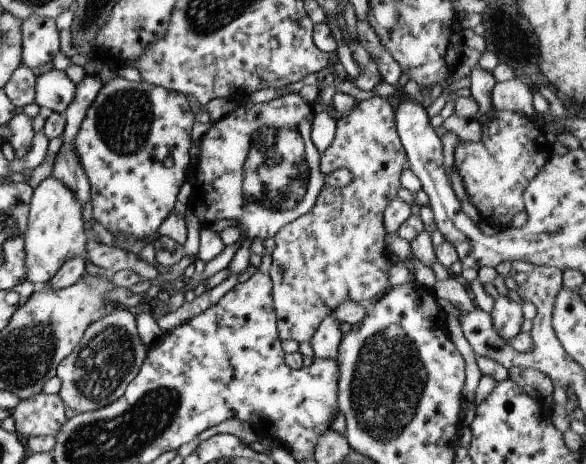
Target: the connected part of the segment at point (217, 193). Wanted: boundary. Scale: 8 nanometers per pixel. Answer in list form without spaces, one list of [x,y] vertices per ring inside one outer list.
[[[287,93],[280,98],[262,103],[241,104],[231,113],[210,123],[210,127],[199,138],[200,153],[193,166],[191,182],[193,192],[187,203],[201,226],[215,220],[233,220],[239,222],[239,228],[245,232],[240,247],[227,265],[227,272],[239,274],[251,269],[249,261],[251,240],[273,238],[279,228],[293,222],[308,213],[323,186],[341,187],[349,184],[351,174],[345,168],[339,168],[327,174],[319,170],[319,152],[310,139],[311,121],[314,113],[311,106],[299,96],[299,93]]]

